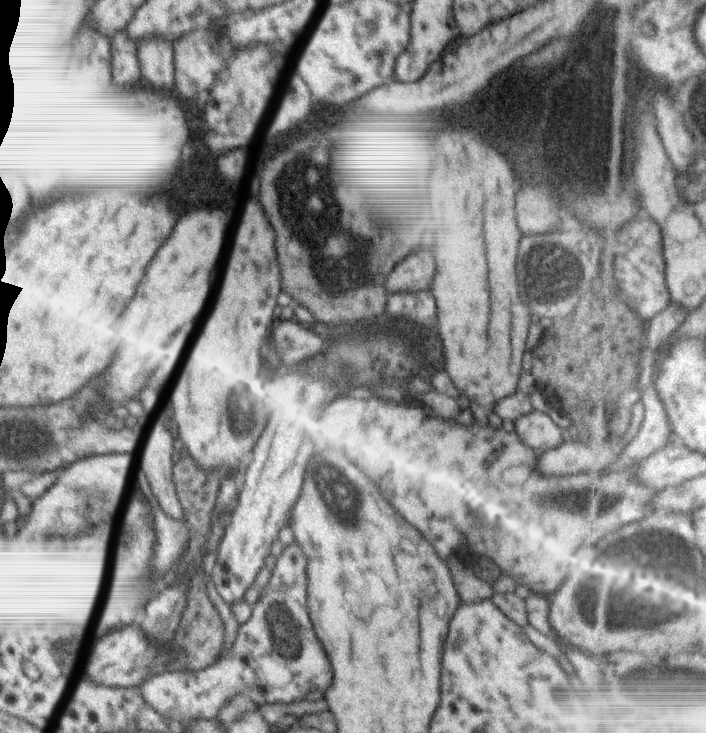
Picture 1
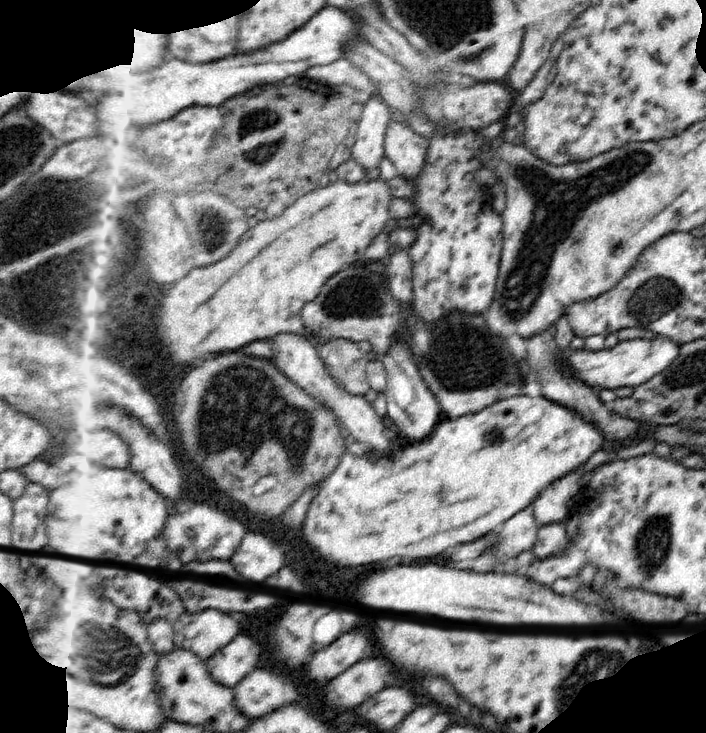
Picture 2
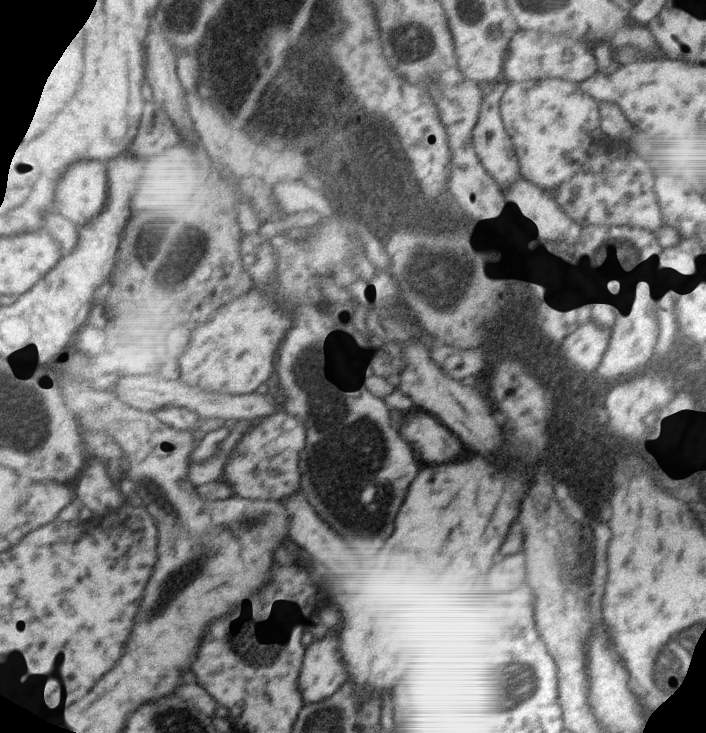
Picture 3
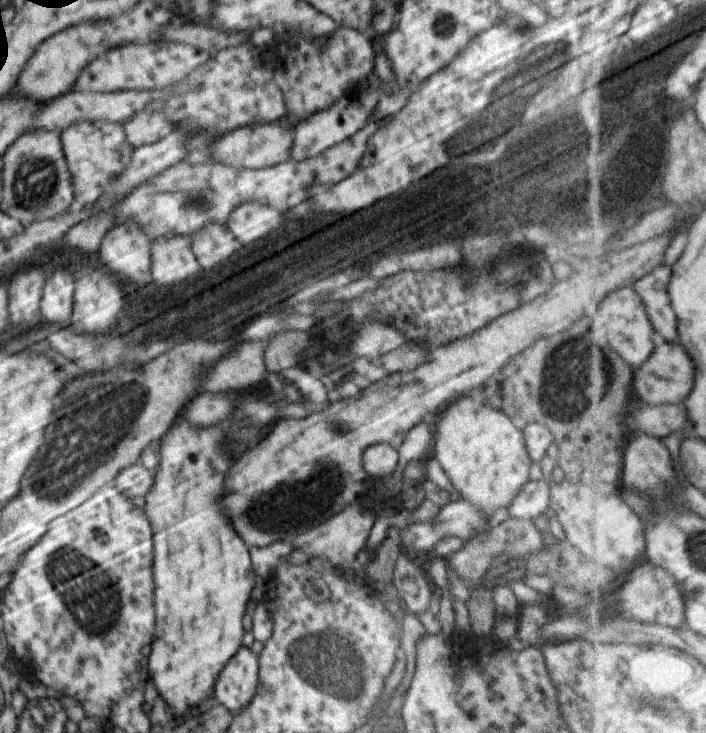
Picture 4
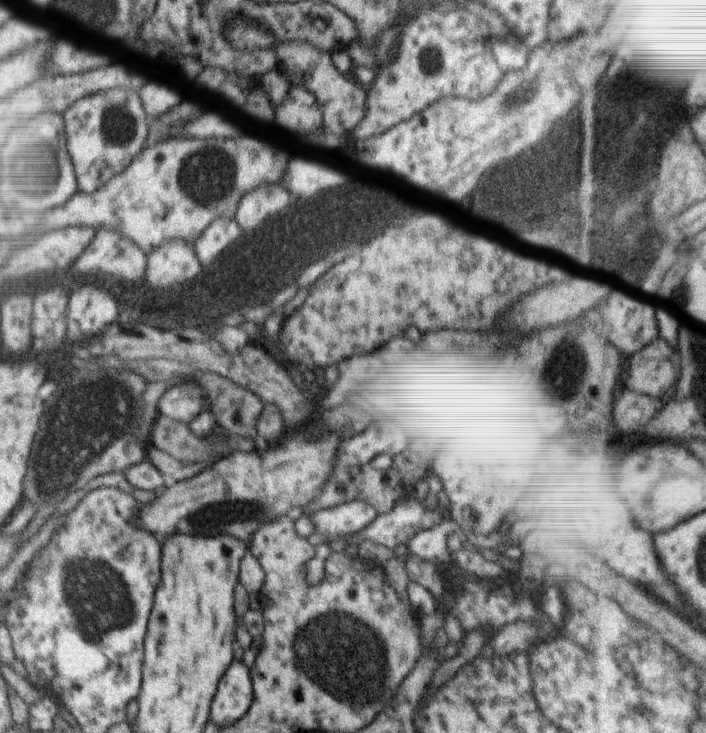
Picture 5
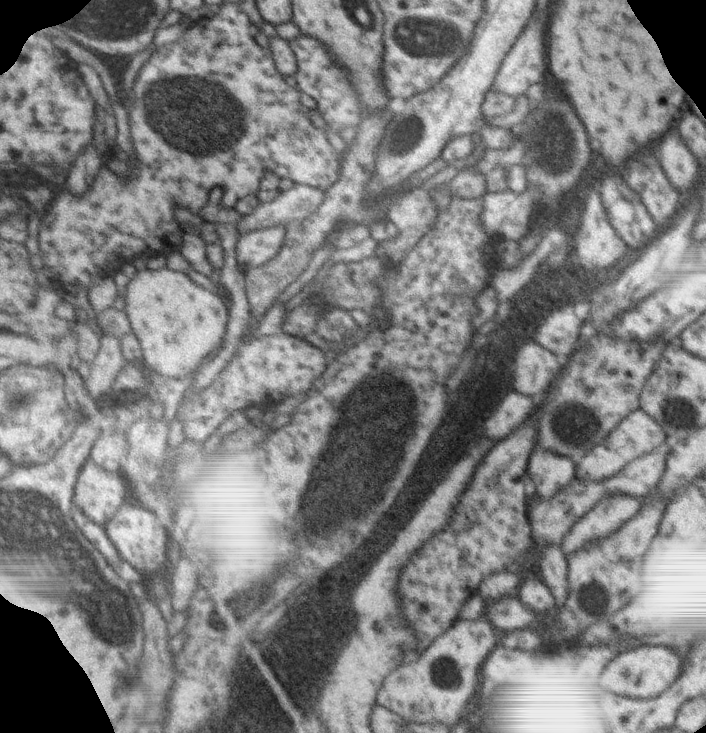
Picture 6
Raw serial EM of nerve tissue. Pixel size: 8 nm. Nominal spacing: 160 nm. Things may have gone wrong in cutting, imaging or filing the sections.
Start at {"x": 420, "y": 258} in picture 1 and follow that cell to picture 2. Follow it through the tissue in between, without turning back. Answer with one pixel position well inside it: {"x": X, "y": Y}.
{"x": 301, "y": 361}

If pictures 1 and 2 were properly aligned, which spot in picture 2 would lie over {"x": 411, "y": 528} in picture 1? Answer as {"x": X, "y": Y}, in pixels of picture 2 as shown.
{"x": 507, "y": 237}

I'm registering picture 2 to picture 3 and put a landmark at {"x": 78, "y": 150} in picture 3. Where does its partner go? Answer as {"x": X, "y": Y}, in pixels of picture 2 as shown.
{"x": 177, "y": 39}

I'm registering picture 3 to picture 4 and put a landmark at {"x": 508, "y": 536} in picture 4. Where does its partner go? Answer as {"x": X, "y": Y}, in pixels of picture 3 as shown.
{"x": 155, "y": 432}

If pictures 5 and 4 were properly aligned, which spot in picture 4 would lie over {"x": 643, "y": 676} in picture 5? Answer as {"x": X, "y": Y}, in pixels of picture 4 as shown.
{"x": 639, "y": 684}

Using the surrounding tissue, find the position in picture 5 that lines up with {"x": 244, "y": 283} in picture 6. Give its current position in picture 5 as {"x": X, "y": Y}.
{"x": 404, "y": 484}

